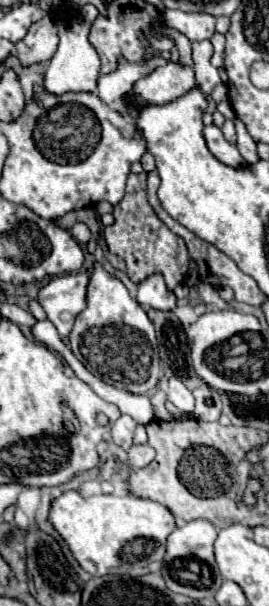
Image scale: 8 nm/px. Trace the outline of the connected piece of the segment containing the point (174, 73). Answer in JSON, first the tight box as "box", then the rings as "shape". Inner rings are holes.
{"box":[128,60,196,114],"shape":[[[168,60],[164,66],[158,66],[150,76],[138,80],[128,96],[130,108],[128,114],[136,114],[140,104],[168,104],[196,86],[192,66]]]}

